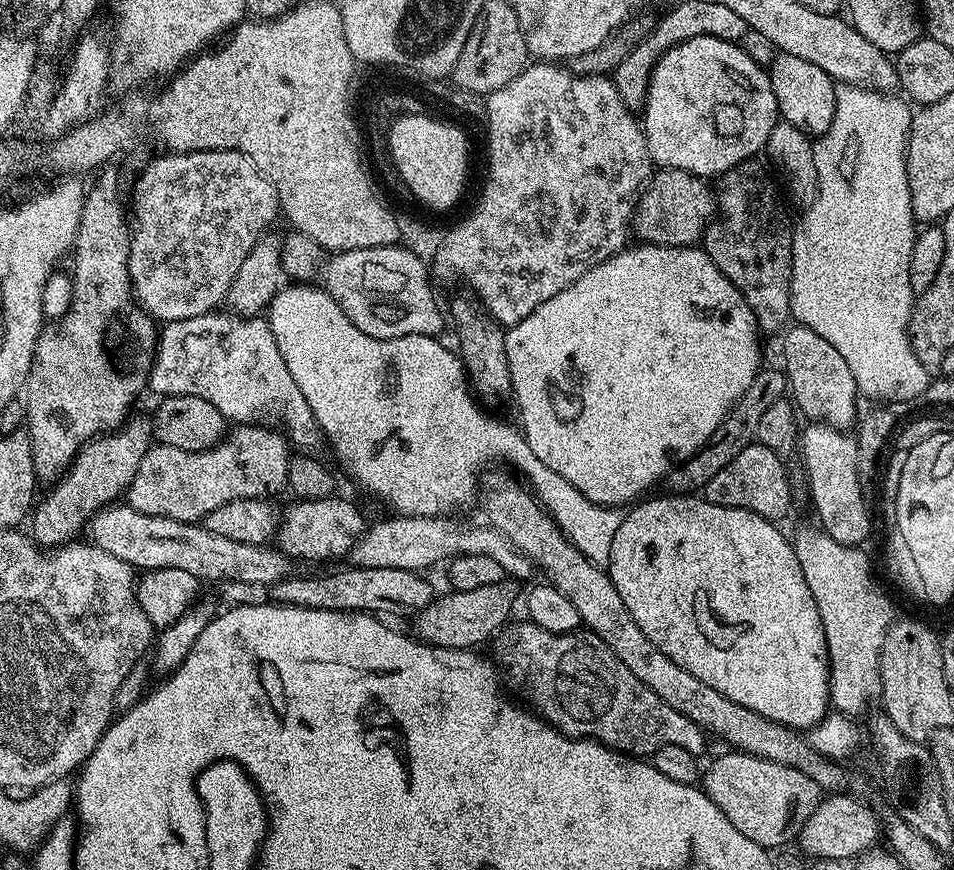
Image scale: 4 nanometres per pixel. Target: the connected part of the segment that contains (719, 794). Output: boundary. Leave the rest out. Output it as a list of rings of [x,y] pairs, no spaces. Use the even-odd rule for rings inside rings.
[[[739,750],[728,751],[732,752],[718,757],[709,768],[703,769],[702,791],[753,845],[765,850],[787,845],[784,843],[788,840],[788,831],[799,829],[820,804],[820,783],[813,780],[803,767],[780,764],[777,760],[767,760]]]

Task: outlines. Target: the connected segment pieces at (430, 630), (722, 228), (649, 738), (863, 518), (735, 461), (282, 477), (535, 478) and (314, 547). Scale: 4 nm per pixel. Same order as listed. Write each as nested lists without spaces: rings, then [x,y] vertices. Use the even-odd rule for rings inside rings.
[[[503,578],[490,585],[478,586],[476,590],[448,590],[445,596],[437,595],[418,613],[420,621],[416,628],[420,631],[417,632],[419,639],[438,648],[475,649],[480,646],[476,644],[495,634],[504,619],[511,614],[512,607],[518,604],[516,587],[518,584],[515,579]]]
[[[745,162],[725,172],[715,185],[714,196],[718,201],[718,222],[709,224],[702,247],[722,270],[735,287],[746,298],[756,315],[756,327],[761,333],[779,333],[790,320],[790,298],[792,297],[792,233],[793,225],[788,225],[788,216],[780,205],[776,184],[768,177],[769,169],[757,162]]]
[[[531,622],[523,623],[517,626],[516,641],[508,652],[508,672],[514,679],[524,683],[532,699],[531,707],[552,727],[559,728],[567,736],[599,740],[602,744],[637,758],[647,757],[667,744],[682,746],[697,757],[703,753],[705,730],[686,718],[686,714],[674,710],[674,706],[662,702],[654,690],[634,678],[618,654],[614,654],[614,650],[610,650],[602,638],[587,630],[557,634]]]
[[[808,422],[803,425],[798,436],[798,452],[804,459],[804,472],[808,475],[808,488],[812,491],[812,498],[816,512],[820,515],[819,527],[836,542],[860,546],[863,540],[872,532],[872,516],[868,513],[868,504],[864,501],[865,485],[858,478],[858,446],[855,435],[843,427],[823,422]]]
[[[758,443],[744,447],[706,486],[702,489],[703,499],[718,506],[741,508],[758,514],[763,520],[780,522],[780,519],[792,508],[792,484],[788,481],[788,472],[784,469],[781,453],[770,450]]]
[[[241,423],[233,428],[236,429],[233,432],[231,429],[223,442],[201,452],[172,448],[169,444],[149,448],[146,458],[142,458],[142,466],[138,466],[138,474],[134,474],[132,484],[126,491],[126,503],[142,514],[165,516],[195,524],[203,521],[210,514],[210,510],[216,510],[226,502],[242,498],[272,498],[275,492],[285,491],[290,459],[289,441],[279,431],[268,426]]]
[[[292,282],[292,285],[289,283],[287,286],[281,287],[280,291],[272,298],[272,303],[266,312],[266,319],[270,327],[272,327],[272,333],[278,342],[278,350],[284,356],[284,361],[294,378],[294,382],[298,382],[298,390],[302,390],[302,398],[306,398],[306,402],[310,402],[310,410],[314,410],[314,418],[320,424],[321,433],[326,437],[327,443],[329,440],[336,447],[336,452],[340,455],[341,462],[348,467],[349,474],[366,491],[373,492],[376,496],[384,496],[385,502],[392,507],[392,510],[402,516],[448,514],[451,513],[451,508],[460,508],[463,504],[468,504],[475,498],[476,479],[479,478],[480,471],[487,464],[492,464],[495,460],[509,460],[510,463],[516,464],[520,460],[521,470],[528,475],[528,480],[532,483],[533,489],[531,488],[531,491],[534,493],[535,499],[546,509],[551,523],[563,533],[568,543],[575,546],[576,551],[581,552],[585,558],[591,560],[597,566],[607,565],[610,545],[614,542],[614,534],[618,534],[618,526],[622,519],[621,513],[616,508],[605,508],[589,503],[577,488],[570,486],[570,482],[566,482],[566,478],[554,474],[554,470],[547,468],[538,457],[532,455],[532,452],[528,449],[528,442],[524,438],[524,433],[519,427],[511,428],[510,425],[503,424],[502,421],[495,420],[492,416],[487,416],[483,412],[485,409],[478,403],[477,397],[468,383],[468,373],[464,371],[463,360],[453,349],[451,352],[446,345],[439,344],[441,341],[437,337],[419,334],[399,336],[389,340],[370,338],[366,334],[362,334],[362,330],[358,330],[358,326],[354,326],[350,322],[350,318],[346,318],[346,314],[340,309],[338,302],[329,292],[323,287],[317,286],[315,288],[314,285],[308,283],[312,282]]]
[[[333,494],[318,500],[297,499],[288,509],[283,509],[278,520],[274,544],[289,558],[297,556],[300,560],[318,560],[338,555],[347,557],[355,540],[364,533],[366,519],[348,500],[339,500]]]

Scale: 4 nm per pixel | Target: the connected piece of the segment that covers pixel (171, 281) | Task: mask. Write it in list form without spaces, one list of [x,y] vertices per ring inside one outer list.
[[[224,148],[163,155],[150,161],[136,180],[136,220],[134,216],[128,259],[133,297],[140,299],[139,307],[157,322],[198,318],[219,309],[238,266],[280,212],[274,186],[241,152]]]

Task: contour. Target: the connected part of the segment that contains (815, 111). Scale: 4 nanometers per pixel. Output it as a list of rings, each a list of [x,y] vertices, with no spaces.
[[[780,52],[772,59],[767,73],[774,90],[776,110],[779,119],[783,123],[792,124],[795,128],[800,128],[803,132],[807,132],[816,138],[823,136],[826,130],[830,130],[830,122],[834,122],[837,85],[832,77],[826,74],[826,70],[822,70],[819,66],[814,66],[814,62],[806,62],[806,58],[797,58],[794,54]]]

